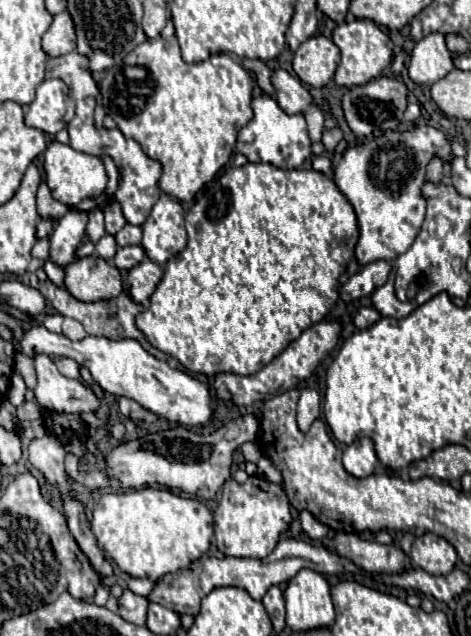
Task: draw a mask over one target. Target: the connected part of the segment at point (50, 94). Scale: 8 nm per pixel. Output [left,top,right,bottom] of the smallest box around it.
[25,79,75,135]

